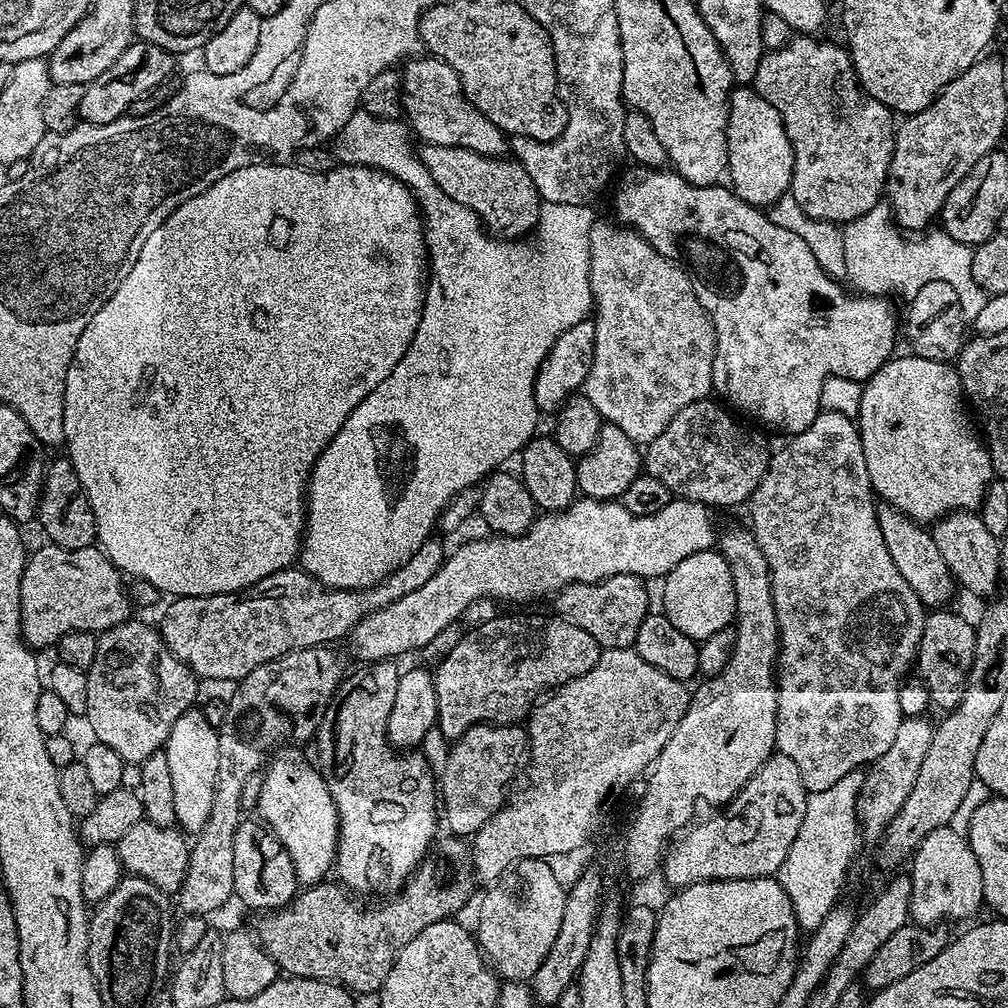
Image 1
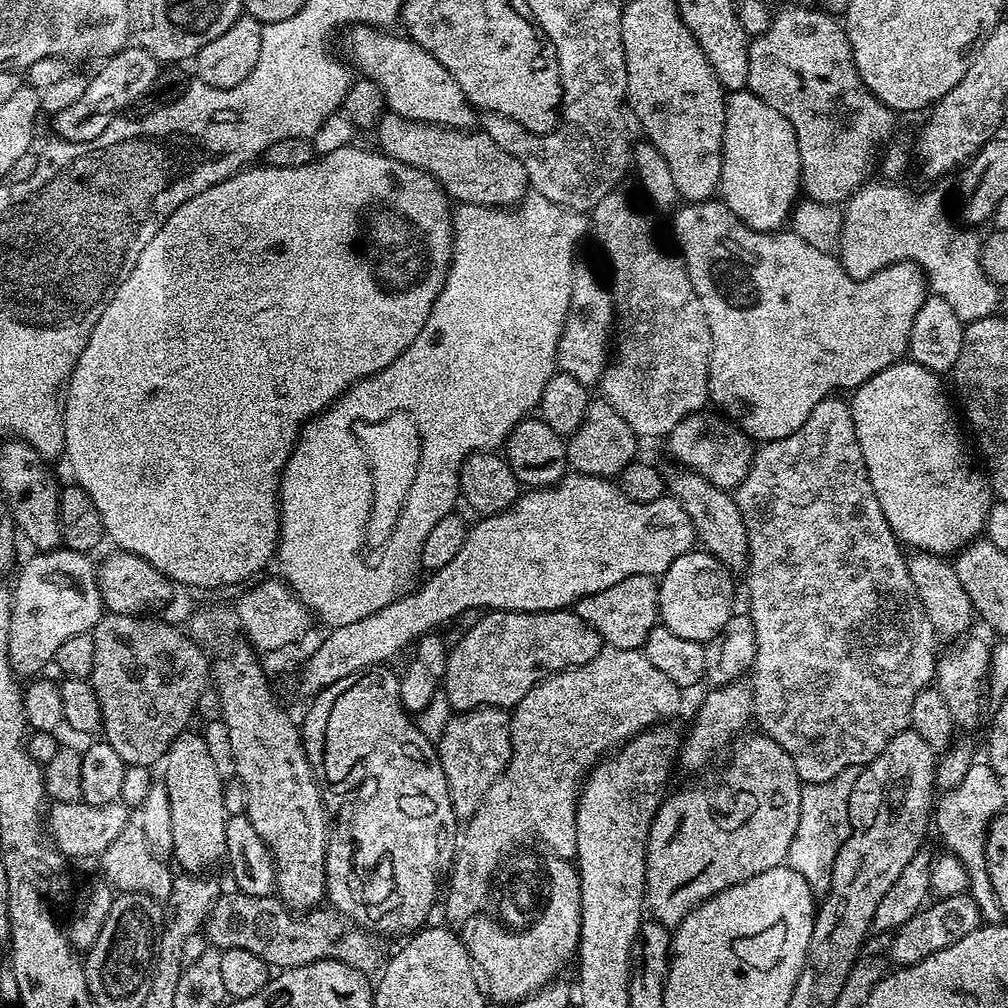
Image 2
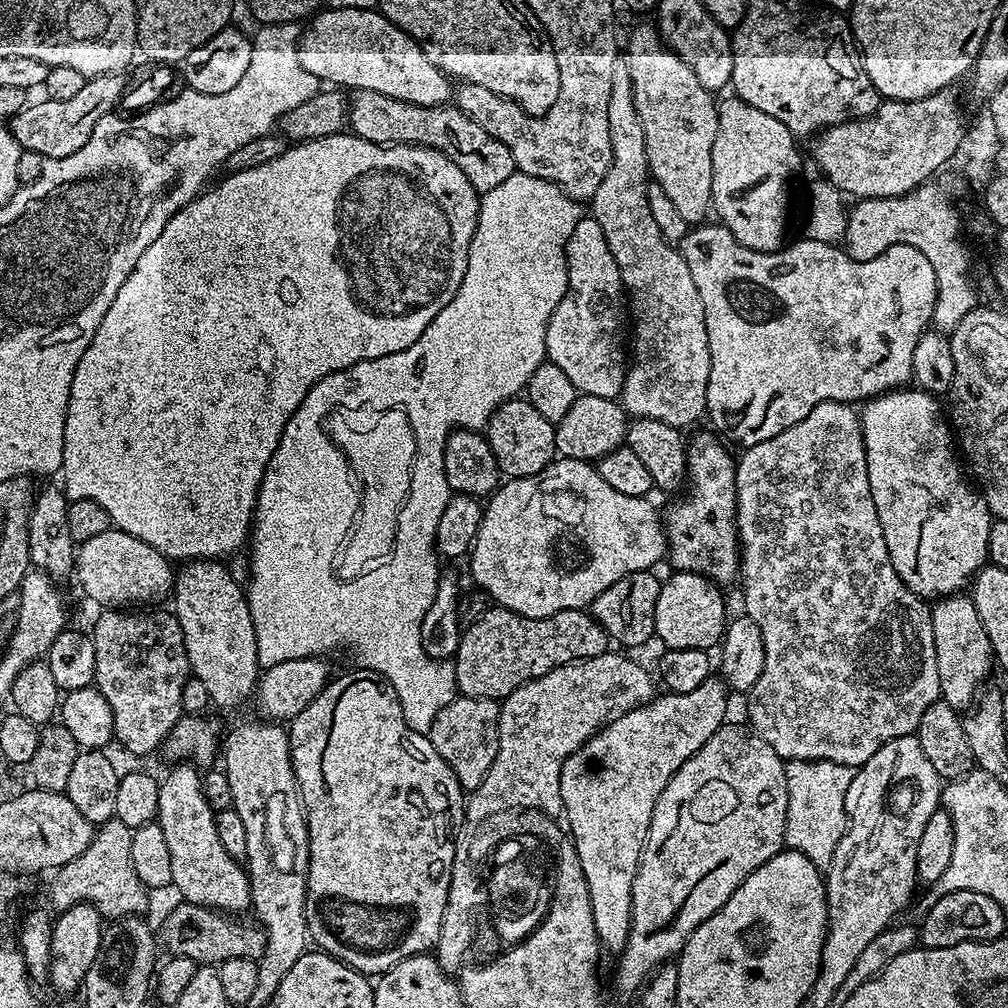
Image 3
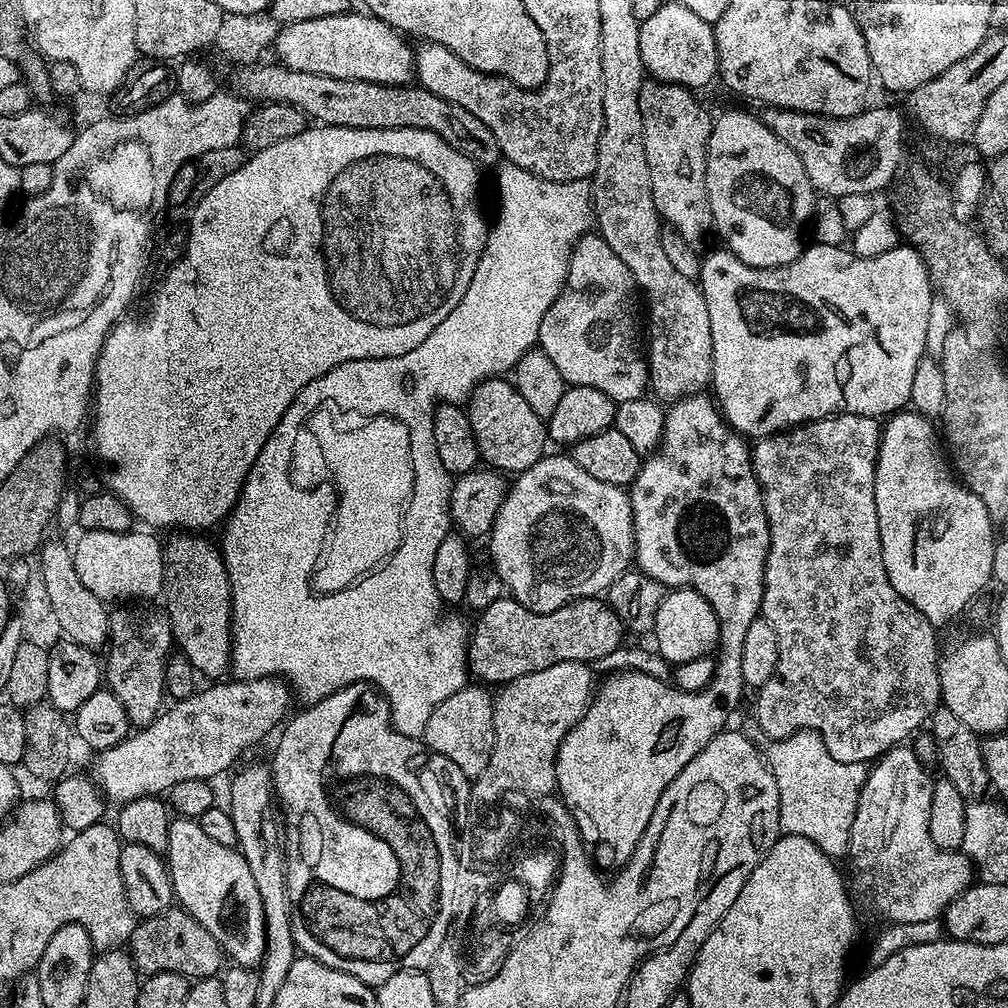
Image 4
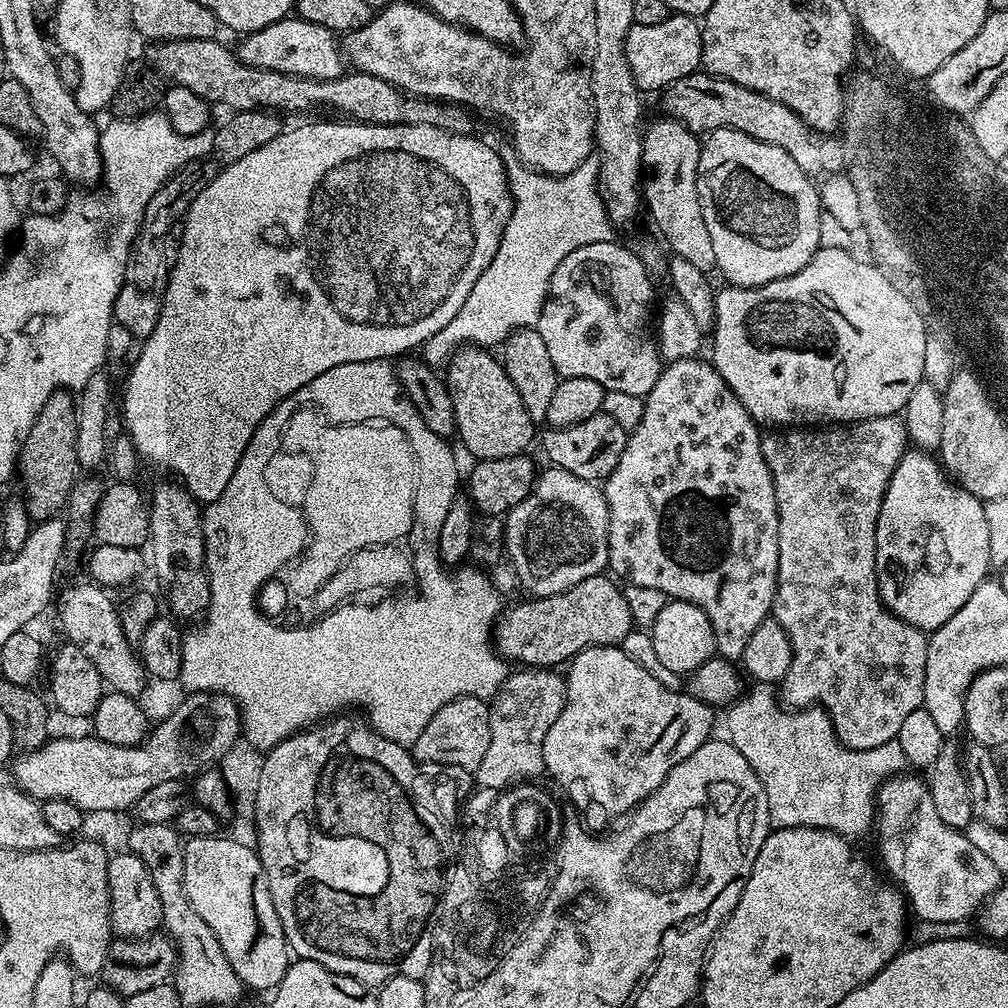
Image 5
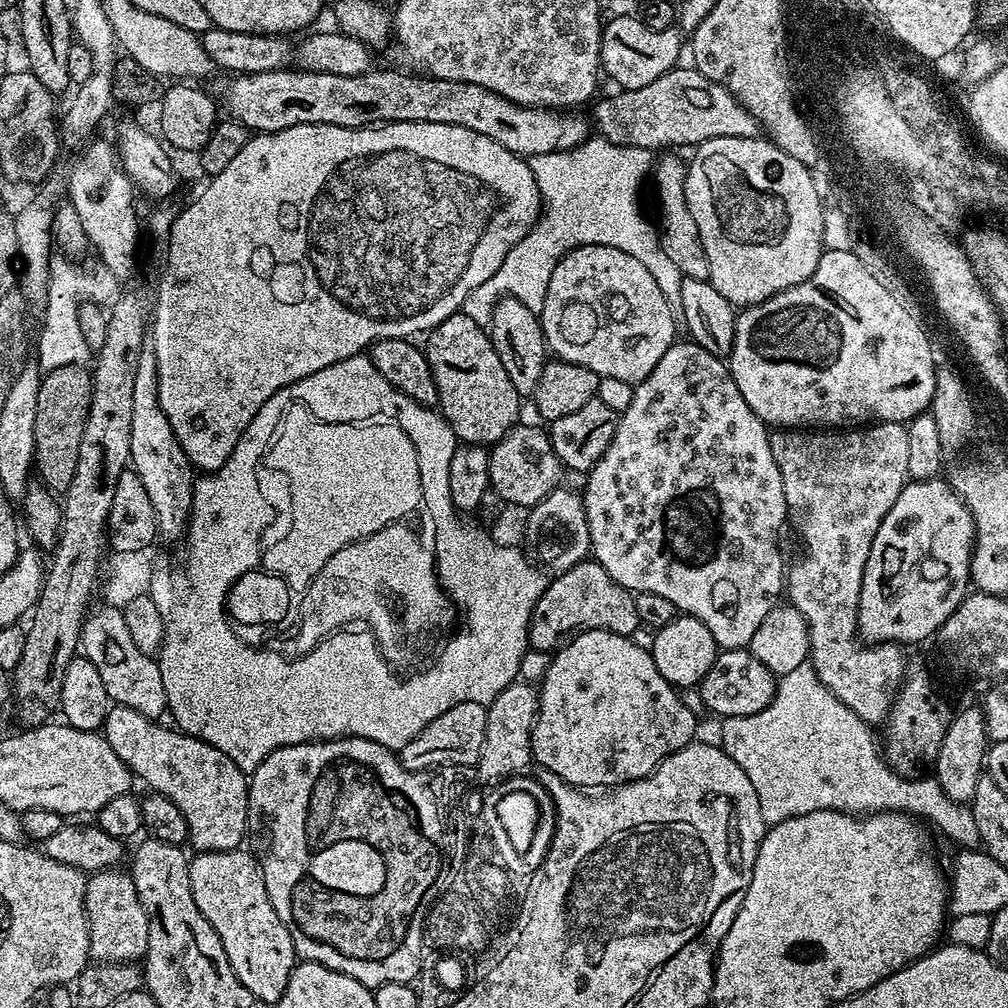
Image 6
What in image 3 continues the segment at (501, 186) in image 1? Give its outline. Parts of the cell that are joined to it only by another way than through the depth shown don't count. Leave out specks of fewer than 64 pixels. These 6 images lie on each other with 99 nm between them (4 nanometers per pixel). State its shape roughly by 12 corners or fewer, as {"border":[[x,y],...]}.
{"border":[[358,88],[347,127],[366,142],[446,154],[480,194],[518,170],[452,102],[418,106]]}

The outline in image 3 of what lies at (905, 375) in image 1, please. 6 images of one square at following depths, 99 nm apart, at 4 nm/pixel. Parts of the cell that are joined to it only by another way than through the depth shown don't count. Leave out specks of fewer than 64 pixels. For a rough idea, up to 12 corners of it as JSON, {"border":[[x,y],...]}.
{"border":[[901,386],[859,413],[898,578],[954,596],[994,519],[964,481],[937,397]]}

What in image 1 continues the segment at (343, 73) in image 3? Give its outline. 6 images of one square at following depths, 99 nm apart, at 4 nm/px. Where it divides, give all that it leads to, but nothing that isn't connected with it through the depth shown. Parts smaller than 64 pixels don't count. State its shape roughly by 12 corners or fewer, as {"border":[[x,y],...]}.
{"border":[[445,60],[400,72],[402,112],[424,144],[503,157],[506,133],[468,101]]}

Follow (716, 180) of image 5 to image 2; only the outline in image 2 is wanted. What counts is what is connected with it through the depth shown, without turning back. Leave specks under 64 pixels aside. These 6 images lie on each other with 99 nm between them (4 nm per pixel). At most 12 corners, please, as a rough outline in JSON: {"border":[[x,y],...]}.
{"border":[[728,92],[719,199],[775,232],[801,195],[794,126]]}

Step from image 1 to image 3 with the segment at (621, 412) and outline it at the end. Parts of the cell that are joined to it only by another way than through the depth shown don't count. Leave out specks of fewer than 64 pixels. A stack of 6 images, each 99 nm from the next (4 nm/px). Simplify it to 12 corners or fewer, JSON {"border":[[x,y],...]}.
{"border":[[624,62],[590,214],[636,319],[618,399],[684,430],[708,407],[710,342],[690,266],[650,214]]}

